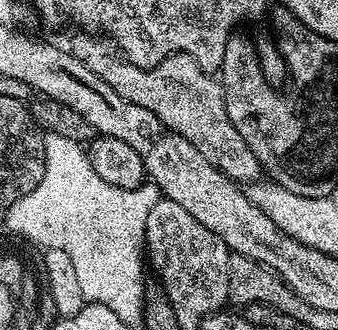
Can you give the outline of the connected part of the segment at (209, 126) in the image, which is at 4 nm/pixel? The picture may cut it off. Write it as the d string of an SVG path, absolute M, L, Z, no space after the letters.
M76 33L80 34L74 35L66 43L67 49L79 62L86 64L86 68L90 68L94 76L110 84L110 88L114 88L118 96L158 116L167 130L190 140L190 144L194 144L194 148L198 148L198 152L202 152L202 156L206 156L206 160L210 160L214 168L221 170L233 182L245 184L244 182L252 182L256 177L261 177L262 171L254 152L250 152L246 140L238 136L234 124L228 122L224 87L190 56L181 54L173 62L165 60L159 66L134 68L131 62L117 56L111 49L108 51L99 37L87 38L84 35L87 33Z

